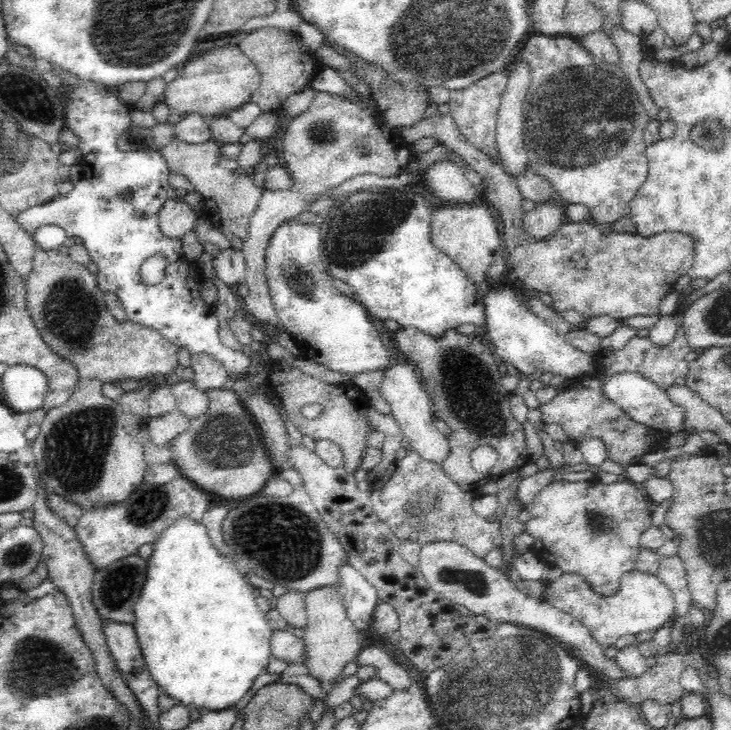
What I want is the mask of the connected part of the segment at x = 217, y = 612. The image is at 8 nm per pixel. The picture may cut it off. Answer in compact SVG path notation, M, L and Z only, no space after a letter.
M178 520L168 530L164 530L164 534L154 542L154 554L148 560L148 578L146 578L146 584L142 588L140 600L136 602L136 610L134 610L134 616L136 616L134 618L134 626L136 626L136 632L138 632L138 640L140 640L140 646L142 646L142 652L144 652L144 660L146 660L146 668L148 668L150 676L154 678L156 686L160 690L164 690L178 706L194 706L194 708L198 708L202 712L224 712L224 710L230 710L230 706L234 706L254 686L256 678L260 674L266 674L268 656L272 654L272 628L270 628L270 624L266 620L268 614L260 612L258 598L254 596L254 592L256 592L256 588L250 586L246 576L238 572L236 564L226 562L226 558L222 558L222 554L214 548L210 532L202 522L194 524L190 520Z

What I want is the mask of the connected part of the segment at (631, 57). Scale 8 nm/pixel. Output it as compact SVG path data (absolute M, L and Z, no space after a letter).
M616 28L612 34L612 42L618 46L620 52L620 70L628 76L632 88L638 92L642 106L646 108L646 114L650 120L658 120L660 108L654 104L648 88L644 86L642 78L640 78L640 64L646 58L646 50L644 50L644 40L640 36L630 34L624 28Z

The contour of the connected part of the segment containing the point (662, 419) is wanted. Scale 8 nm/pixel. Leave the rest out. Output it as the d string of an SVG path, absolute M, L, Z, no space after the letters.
M624 372L618 376L612 376L608 382L604 382L604 394L618 404L618 408L632 418L634 422L640 422L644 426L654 428L656 434L666 434L672 436L680 430L684 430L684 420L686 420L686 408L680 406L680 402L674 402L668 398L668 392L658 388L658 384L650 382L648 378L632 372Z

